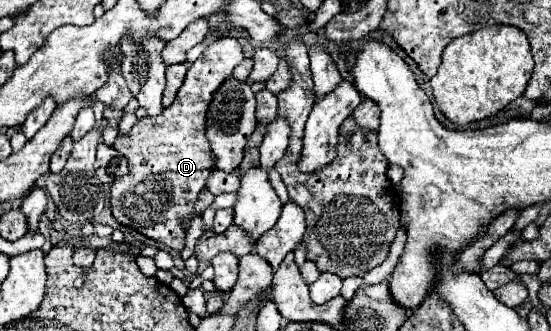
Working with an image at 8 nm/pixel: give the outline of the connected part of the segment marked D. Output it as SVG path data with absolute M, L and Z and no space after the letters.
M220 38L216 40L190 68L186 74L184 84L178 90L176 100L162 110L156 118L140 118L132 130L122 136L118 134L112 148L116 148L126 160L128 160L128 174L114 180L110 188L110 204L112 204L112 216L128 228L134 228L136 232L144 234L146 238L160 242L176 252L182 252L186 244L186 234L180 228L180 220L192 212L198 194L204 190L206 180L210 172L214 170L212 166L212 150L206 140L206 112L208 106L216 94L216 90L232 76L232 70L244 60L242 46L236 38Z

